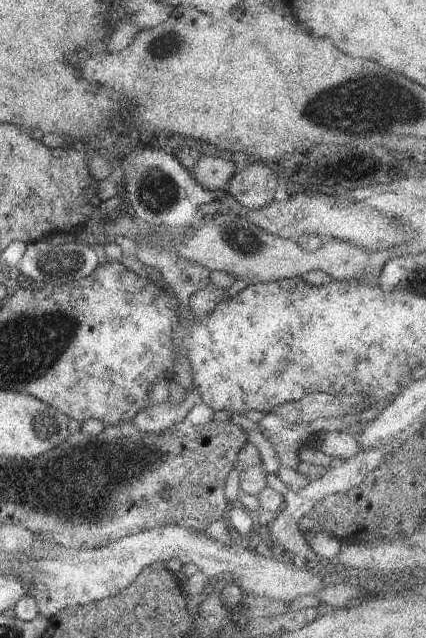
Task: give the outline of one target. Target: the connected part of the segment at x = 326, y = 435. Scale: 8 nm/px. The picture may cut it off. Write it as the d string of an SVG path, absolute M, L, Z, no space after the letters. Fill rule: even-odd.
M341 429L336 432L320 431L310 435L310 441L314 448L326 456L339 458L341 461L349 462L349 458L356 453L364 454L360 449L355 437L347 430Z

